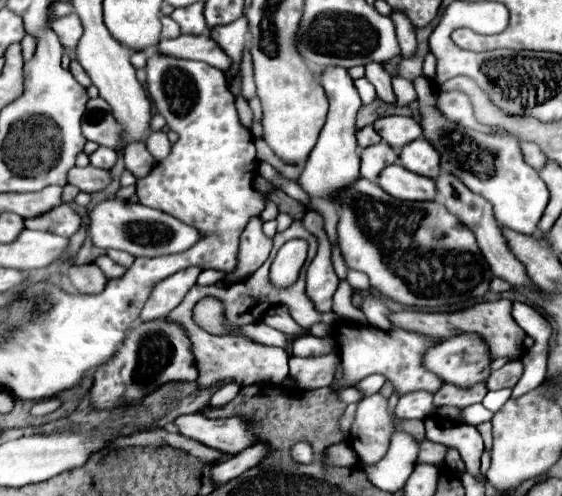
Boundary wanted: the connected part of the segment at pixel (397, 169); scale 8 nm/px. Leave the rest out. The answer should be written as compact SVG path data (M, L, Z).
M400 164L382 170L378 184L394 198L400 200L434 200L436 182L426 176L418 176Z

